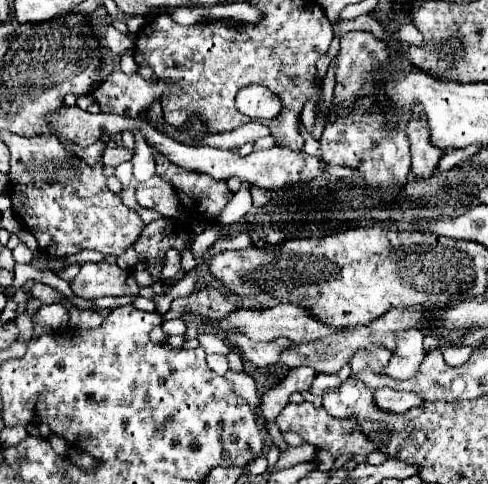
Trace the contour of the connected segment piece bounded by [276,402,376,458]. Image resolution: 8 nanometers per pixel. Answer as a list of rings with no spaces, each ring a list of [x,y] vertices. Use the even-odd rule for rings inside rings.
[[[302,402],[302,404],[288,404],[276,418],[276,424],[282,432],[296,432],[300,434],[306,442],[310,442],[316,448],[324,448],[328,450],[334,458],[342,456],[342,454],[362,454],[366,456],[368,452],[374,452],[376,446],[372,448],[372,442],[368,442],[368,438],[364,438],[364,434],[360,434],[356,430],[356,426],[352,426],[352,422],[348,420],[340,420],[330,416],[324,408],[316,408],[310,402]]]

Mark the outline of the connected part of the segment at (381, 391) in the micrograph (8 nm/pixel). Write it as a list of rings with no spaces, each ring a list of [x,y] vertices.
[[[378,388],[374,390],[374,398],[376,404],[384,410],[392,410],[392,412],[404,412],[408,408],[420,406],[424,400],[420,394],[416,392],[400,392],[400,390],[392,390],[392,388]]]

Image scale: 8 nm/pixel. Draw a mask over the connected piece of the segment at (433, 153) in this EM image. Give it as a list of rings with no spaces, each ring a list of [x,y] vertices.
[[[408,122],[406,132],[410,138],[410,156],[412,156],[410,178],[420,180],[436,174],[438,162],[442,158],[442,150],[428,146],[428,130],[424,130],[420,122]]]

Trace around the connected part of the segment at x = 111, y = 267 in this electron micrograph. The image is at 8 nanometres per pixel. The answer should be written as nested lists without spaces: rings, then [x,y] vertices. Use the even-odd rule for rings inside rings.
[[[84,264],[78,276],[70,282],[76,296],[94,300],[100,296],[138,296],[140,288],[132,270],[122,270],[118,264]]]

